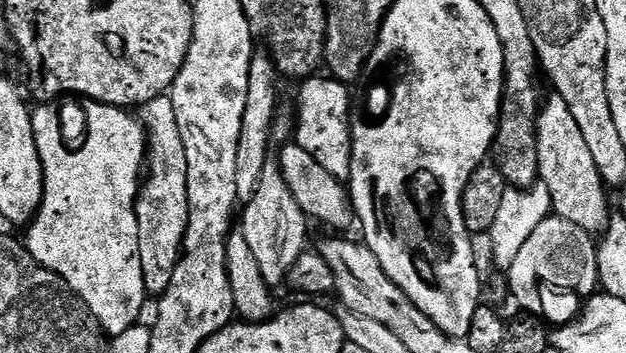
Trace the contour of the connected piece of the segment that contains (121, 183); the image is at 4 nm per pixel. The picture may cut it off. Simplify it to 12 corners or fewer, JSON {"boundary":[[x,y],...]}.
{"boundary":[[33,110],[45,196],[29,254],[106,335],[142,321],[147,127]]}

